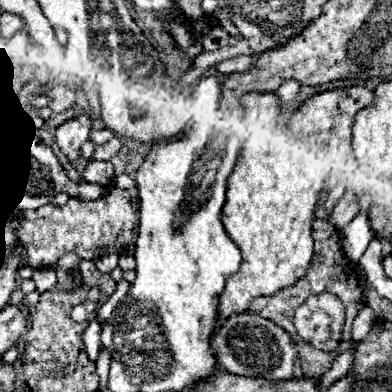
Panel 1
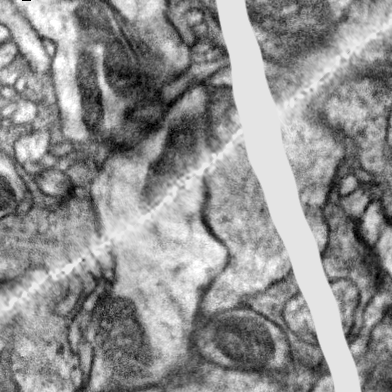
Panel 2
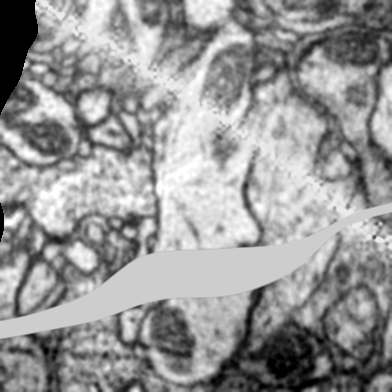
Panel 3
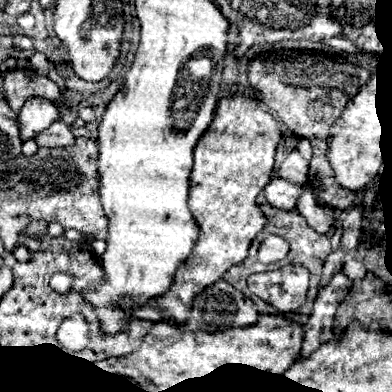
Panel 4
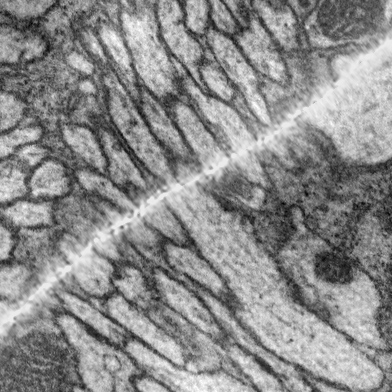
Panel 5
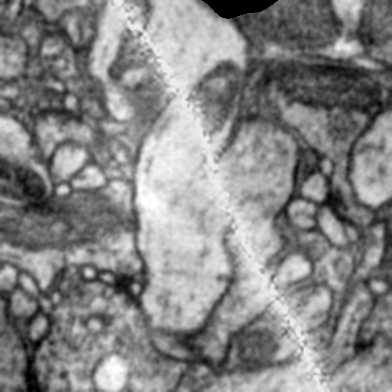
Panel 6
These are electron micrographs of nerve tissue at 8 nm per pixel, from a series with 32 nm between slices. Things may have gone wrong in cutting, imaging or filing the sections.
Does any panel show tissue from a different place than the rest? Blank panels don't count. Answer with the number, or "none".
5

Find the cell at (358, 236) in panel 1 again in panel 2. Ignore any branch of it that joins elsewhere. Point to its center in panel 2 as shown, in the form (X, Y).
(369, 227)

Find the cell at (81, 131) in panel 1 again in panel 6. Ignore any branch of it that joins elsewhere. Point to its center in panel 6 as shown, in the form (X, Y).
(68, 160)

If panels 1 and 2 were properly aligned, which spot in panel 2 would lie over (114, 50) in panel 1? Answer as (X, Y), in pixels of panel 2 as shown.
(101, 62)

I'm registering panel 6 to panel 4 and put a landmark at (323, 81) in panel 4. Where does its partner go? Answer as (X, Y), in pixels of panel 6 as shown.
(343, 99)

